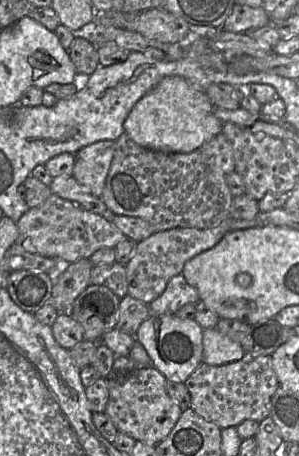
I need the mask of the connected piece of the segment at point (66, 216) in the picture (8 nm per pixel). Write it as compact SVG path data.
M52 194L43 204L30 208L17 222L19 237L16 243L30 252L46 258L62 259L73 263L80 259L90 259L101 248L114 248L127 237L111 221L101 215L87 211L81 206Z

